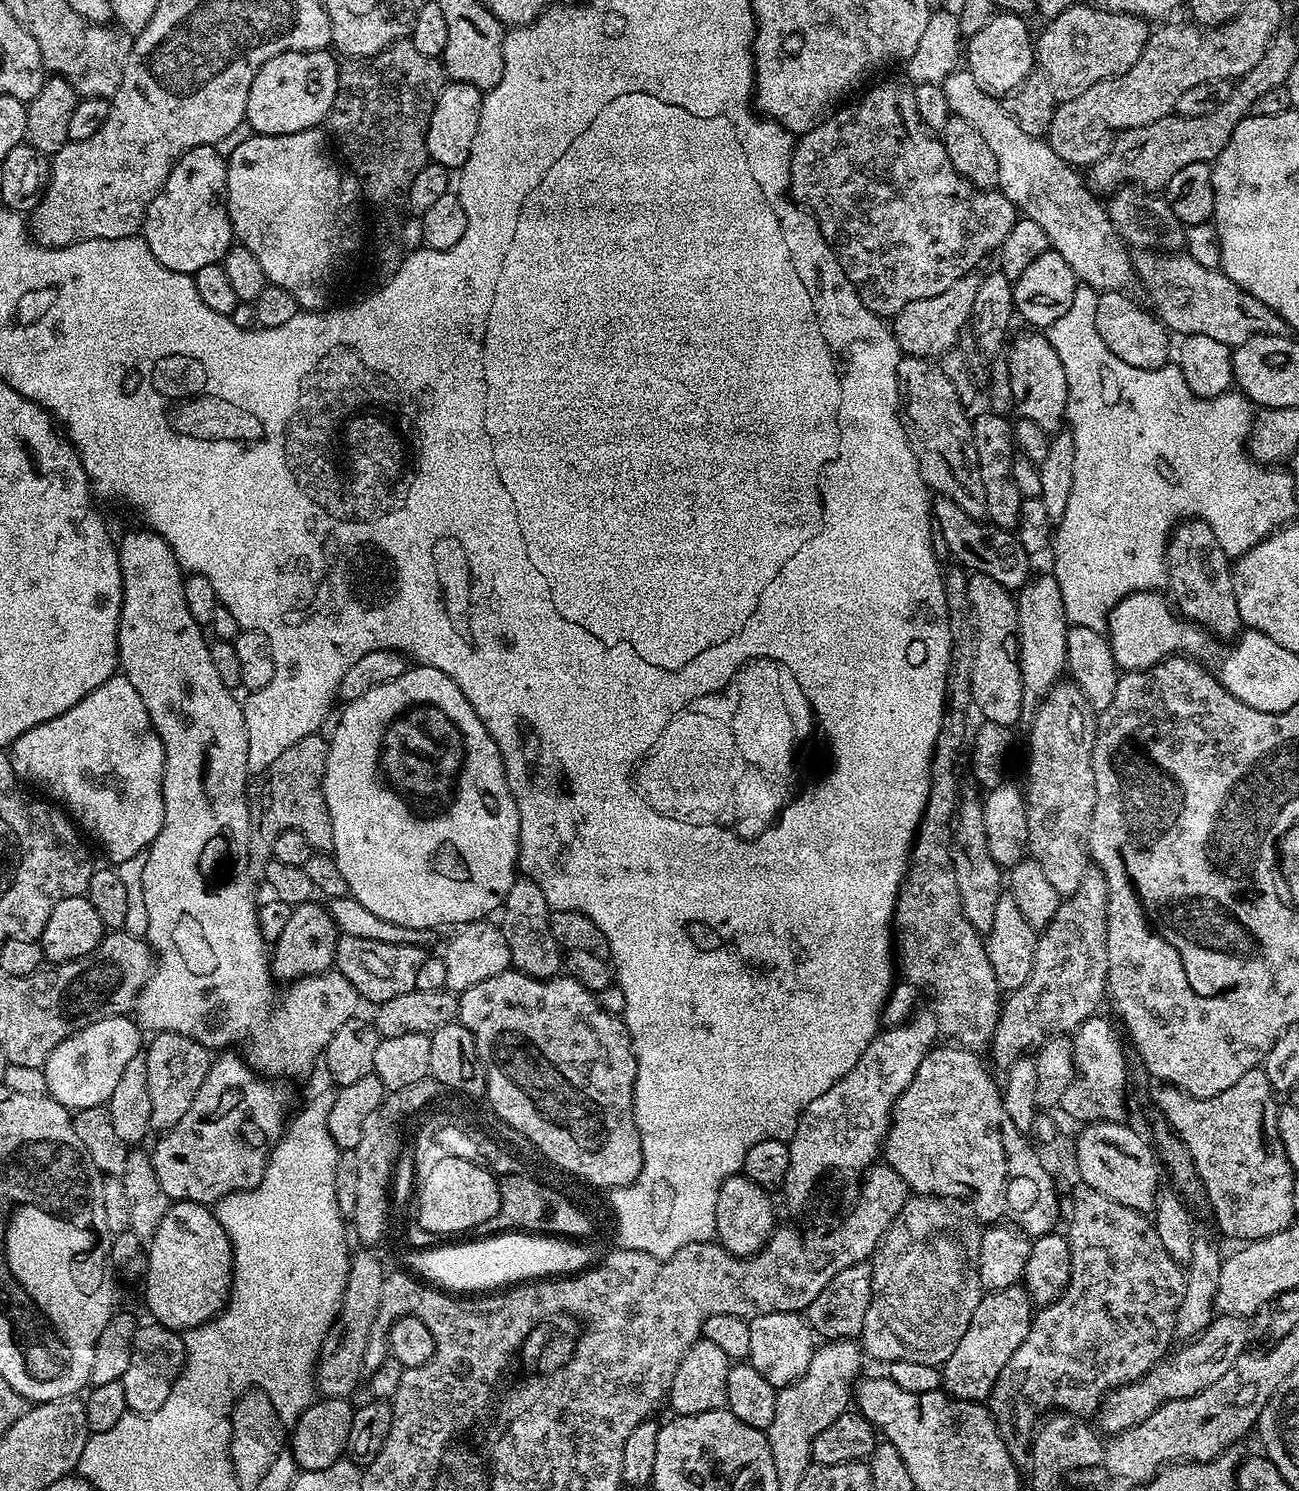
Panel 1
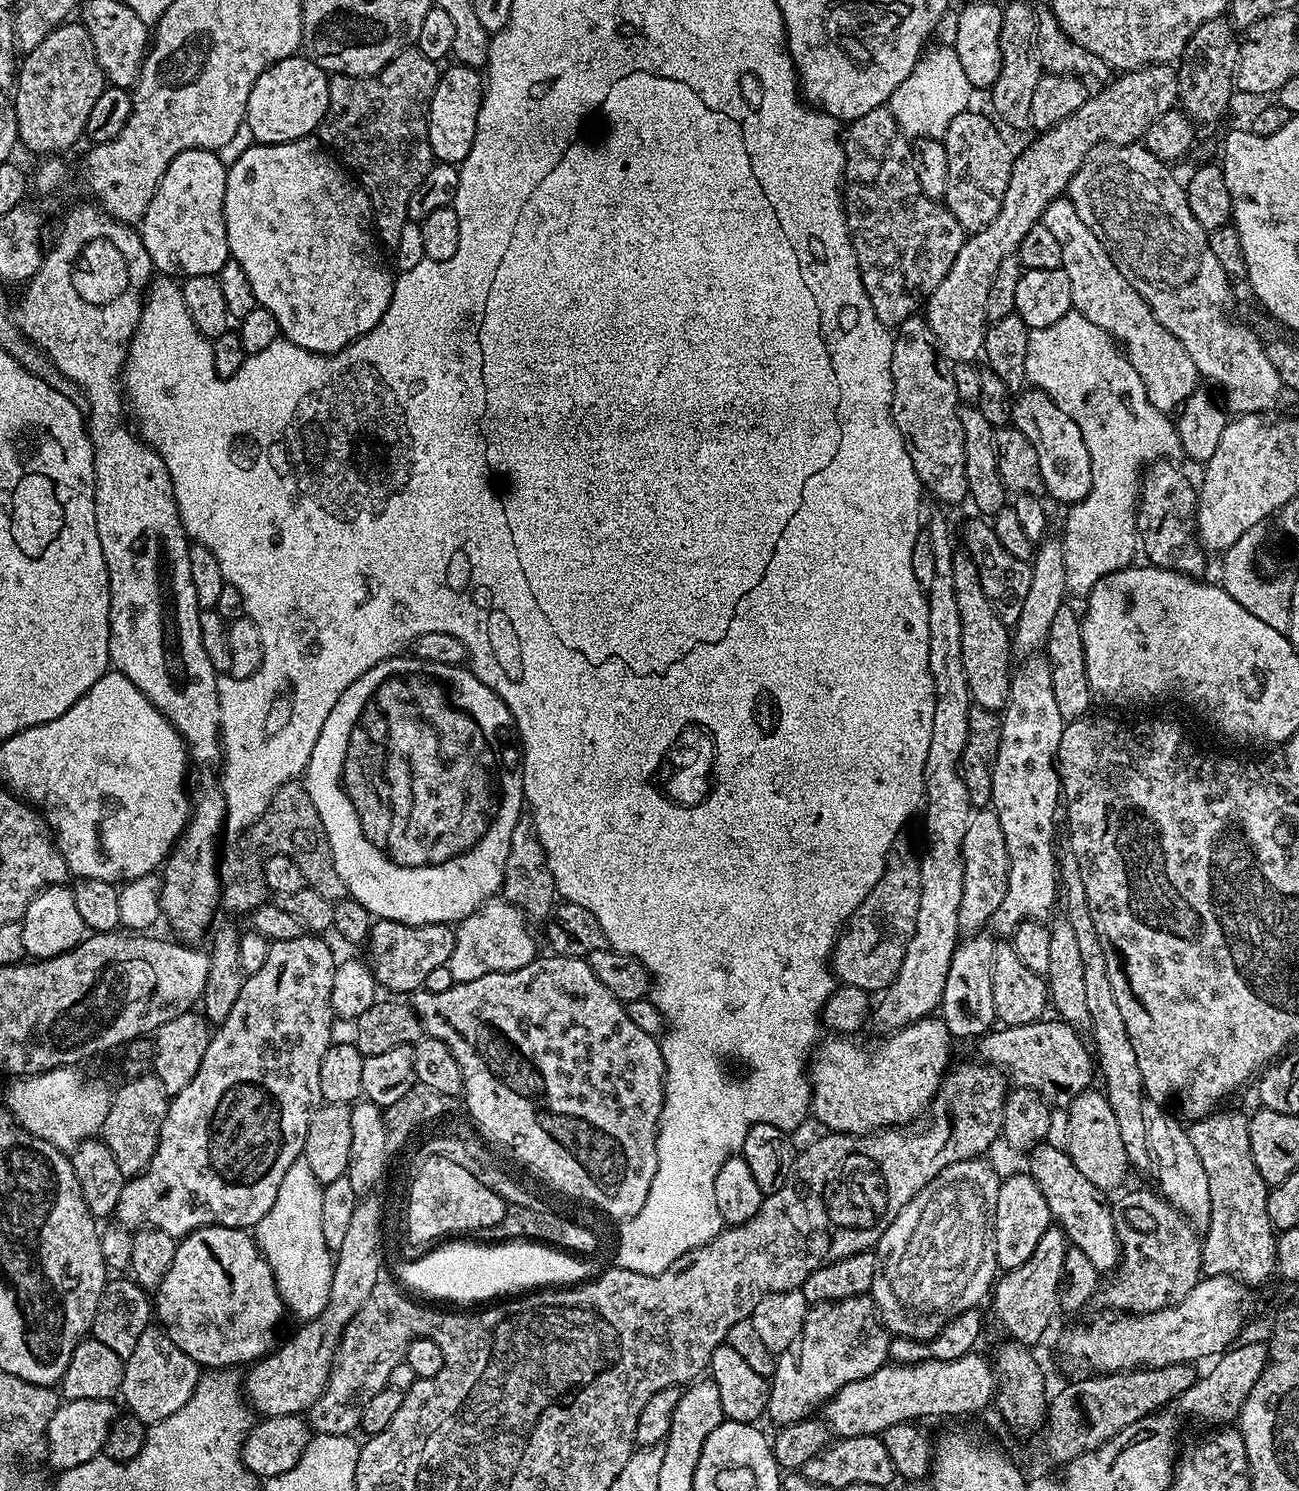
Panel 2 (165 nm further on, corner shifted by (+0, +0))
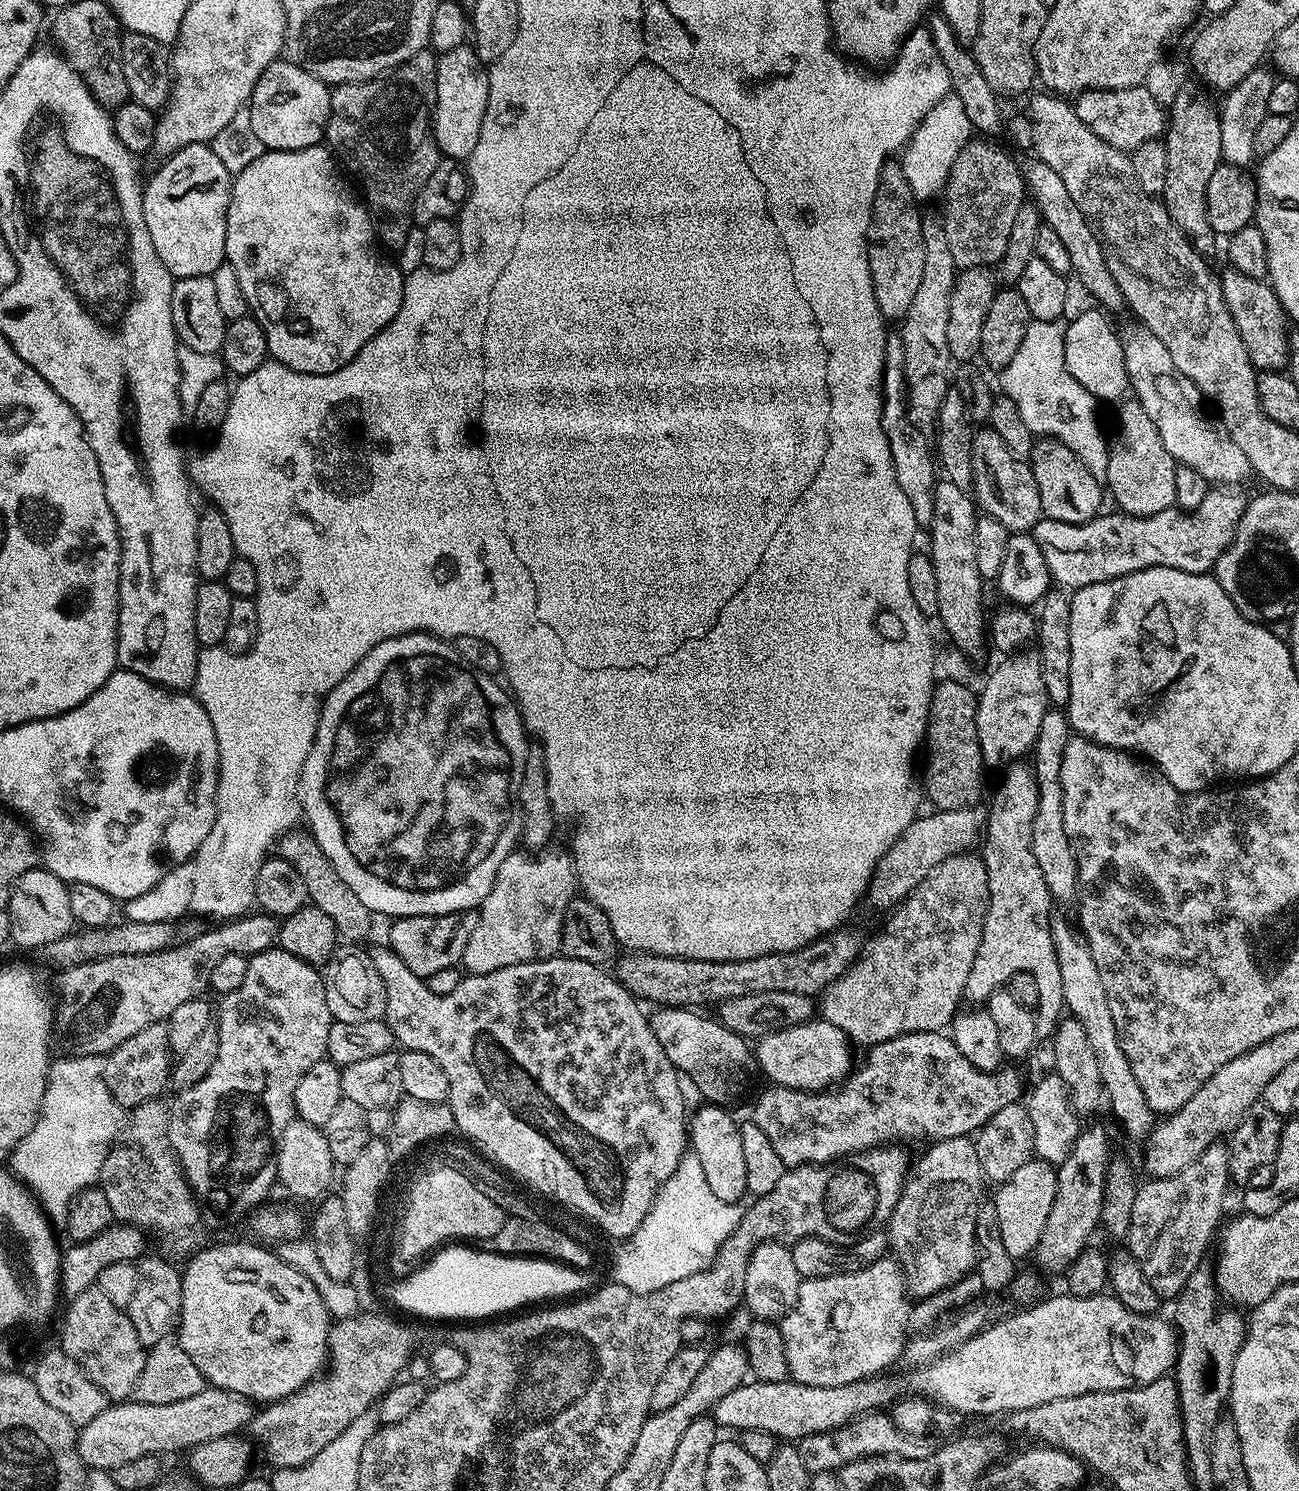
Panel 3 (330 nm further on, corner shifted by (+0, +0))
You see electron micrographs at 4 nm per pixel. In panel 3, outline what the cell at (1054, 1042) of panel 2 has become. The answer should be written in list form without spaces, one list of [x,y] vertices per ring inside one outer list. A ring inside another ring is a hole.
[[[943,1031],[902,1034],[893,1040],[871,1045],[867,1052],[868,1057],[861,1064],[859,1061],[858,1066],[853,1067],[839,1086],[833,1086],[823,1092],[799,1092],[793,1088],[768,1086],[768,1089],[757,1098],[756,1105],[752,1108],[752,1116],[750,1116],[751,1123],[757,1124],[766,1133],[766,1138],[770,1138],[770,1143],[778,1153],[778,1158],[782,1158],[785,1169],[800,1168],[803,1164],[834,1164],[851,1156],[854,1152],[865,1152],[871,1148],[883,1148],[895,1145],[897,1142],[904,1142],[900,1140],[924,1140],[929,1136],[929,1141],[935,1142],[959,1136],[971,1137],[983,1124],[990,1122],[990,1118],[994,1118],[994,1114],[998,1114],[998,1110],[1015,1104],[1021,1099],[1020,1076],[1014,1069],[1004,1066],[999,1072],[994,1073],[983,1072],[970,1066],[970,1062],[966,1062],[966,1058],[962,1058],[958,1046],[954,1046],[951,1035],[945,1034]]]

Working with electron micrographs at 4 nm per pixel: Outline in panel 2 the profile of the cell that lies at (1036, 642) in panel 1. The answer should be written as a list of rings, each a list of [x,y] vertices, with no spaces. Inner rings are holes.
[[[1033,654],[1021,664],[1024,665],[1021,668],[1019,665],[1012,675],[1008,705],[1002,709],[1002,738],[998,742],[998,754],[992,763],[990,808],[1002,825],[1002,834],[1006,834],[1006,850],[1010,858],[1006,898],[1002,898],[1002,906],[994,910],[990,921],[991,931],[1000,938],[1011,937],[1018,930],[1018,926],[1027,920],[1047,921],[1048,911],[1058,904],[1058,854],[1056,850],[1052,850],[1052,838],[1056,830],[1056,808],[1058,812],[1062,804],[1060,776],[1056,772],[1056,751],[1058,742],[1062,742],[1066,721],[1058,711],[1058,702],[1054,699],[1054,682],[1050,682],[1050,662],[1047,655]]]

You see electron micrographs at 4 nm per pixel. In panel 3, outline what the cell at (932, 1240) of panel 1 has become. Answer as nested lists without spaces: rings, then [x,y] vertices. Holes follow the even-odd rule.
[[[959,1136],[958,1138],[950,1138],[949,1140],[938,1140],[931,1145],[932,1149],[921,1158],[920,1161],[915,1161],[914,1167],[911,1169],[910,1175],[904,1182],[904,1193],[900,1195],[898,1206],[892,1212],[892,1218],[886,1225],[888,1231],[888,1240],[892,1243],[891,1255],[894,1257],[897,1264],[900,1265],[900,1270],[904,1274],[904,1283],[911,1295],[916,1298],[932,1296],[936,1292],[941,1292],[943,1288],[950,1287],[954,1282],[961,1280],[963,1276],[968,1275],[977,1267],[977,1248],[975,1226],[976,1219],[979,1216],[979,1210],[982,1205],[984,1196],[984,1184],[986,1185],[986,1177],[982,1166],[978,1162],[978,1150],[976,1149],[975,1139],[967,1136]]]

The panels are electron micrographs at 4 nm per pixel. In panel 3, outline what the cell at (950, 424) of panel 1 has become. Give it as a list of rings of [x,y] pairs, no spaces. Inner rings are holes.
[[[925,215],[922,219],[924,261],[922,282],[910,301],[910,310],[902,317],[898,335],[904,347],[904,379],[908,382],[906,403],[908,416],[917,428],[931,429],[940,412],[942,398],[950,390],[954,376],[954,361],[946,342],[946,322],[950,322],[950,294],[956,285],[958,269],[954,254],[950,254],[950,242],[946,242],[946,230],[939,215]]]

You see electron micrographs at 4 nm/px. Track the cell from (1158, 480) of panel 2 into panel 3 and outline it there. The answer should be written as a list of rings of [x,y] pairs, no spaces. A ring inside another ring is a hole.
[[[1128,398],[1120,405],[1120,413],[1116,416],[1116,433],[1113,436],[1111,433],[1108,445],[1106,488],[1111,499],[1112,496],[1116,499],[1115,507],[1119,511],[1130,516],[1153,516],[1175,505],[1174,474],[1178,465],[1170,450],[1162,446],[1158,426],[1150,422],[1150,414],[1142,410],[1140,403]]]

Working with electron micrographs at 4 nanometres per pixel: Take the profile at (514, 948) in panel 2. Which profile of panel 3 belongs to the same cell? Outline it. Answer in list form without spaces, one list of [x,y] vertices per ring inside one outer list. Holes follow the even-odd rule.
[[[560,848],[548,851],[513,850],[502,862],[502,866],[498,866],[498,874],[494,878],[494,886],[490,886],[490,894],[486,894],[486,898],[478,905],[478,926],[474,926],[470,942],[466,942],[462,961],[465,973],[473,976],[490,974],[490,970],[502,970],[506,966],[549,960],[560,952],[562,918],[566,914],[566,906],[577,899],[578,881],[571,855]]]

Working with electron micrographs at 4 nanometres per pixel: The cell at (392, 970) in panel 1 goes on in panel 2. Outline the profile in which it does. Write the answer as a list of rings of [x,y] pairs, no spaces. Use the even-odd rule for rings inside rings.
[[[377,919],[372,926],[372,933],[366,941],[368,948],[367,963],[372,973],[376,976],[377,985],[381,989],[389,988],[392,994],[411,994],[424,988],[426,978],[432,971],[438,970],[438,966],[448,963],[450,954],[454,954],[454,942],[456,930],[451,924],[403,924],[397,920]]]

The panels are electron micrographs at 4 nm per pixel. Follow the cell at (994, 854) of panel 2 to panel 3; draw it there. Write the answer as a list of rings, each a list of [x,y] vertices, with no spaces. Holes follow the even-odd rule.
[[[966,851],[960,856],[946,858],[946,862],[942,862],[942,866],[935,868],[932,873],[905,898],[903,904],[899,905],[899,907],[887,917],[887,919],[889,918],[888,925],[886,925],[869,944],[867,941],[867,943],[863,945],[858,959],[855,960],[830,987],[824,989],[818,1000],[819,1015],[823,1017],[823,1019],[830,1021],[834,1026],[838,1026],[838,1030],[845,1032],[849,1041],[856,1046],[859,1046],[859,1044],[864,1044],[863,1046],[881,1044],[882,1042],[893,1040],[902,1034],[910,1034],[911,1032],[939,1032],[947,1029],[949,1025],[951,1025],[952,1017],[956,1015],[964,1000],[966,978],[970,978],[970,966],[974,966],[974,954],[978,954],[978,942],[982,942],[982,930],[986,922],[986,910],[988,909],[989,902],[990,886],[988,885],[988,875],[986,874],[983,855]]]

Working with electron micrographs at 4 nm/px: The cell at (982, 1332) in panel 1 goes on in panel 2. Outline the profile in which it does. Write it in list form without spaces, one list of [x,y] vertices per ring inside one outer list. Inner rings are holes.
[[[1050,1226],[1046,1234],[1042,1234],[1038,1246],[1034,1246],[1034,1254],[1022,1262],[1022,1266],[1007,1269],[995,1281],[994,1291],[991,1293],[992,1316],[1000,1323],[1007,1339],[1017,1340],[1029,1346],[1035,1346],[1044,1336],[1052,1315],[1057,1315],[1058,1290],[1060,1289],[1060,1275],[1062,1262],[1066,1258],[1070,1245],[1067,1236],[1061,1228]]]

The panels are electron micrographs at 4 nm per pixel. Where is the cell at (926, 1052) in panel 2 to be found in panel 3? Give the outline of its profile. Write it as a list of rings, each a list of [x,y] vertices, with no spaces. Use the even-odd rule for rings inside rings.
[[[813,1018],[789,1028],[761,1036],[754,1044],[755,1063],[769,1076],[773,1085],[799,1092],[823,1092],[839,1085],[852,1071],[853,1045],[838,1026],[823,1018]]]

